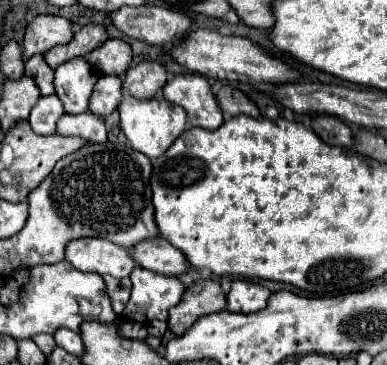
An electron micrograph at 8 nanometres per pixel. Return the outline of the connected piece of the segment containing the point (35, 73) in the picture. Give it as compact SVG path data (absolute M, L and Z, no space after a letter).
M34 55L26 61L26 75L32 75L42 91L42 95L54 93L54 69L44 61L44 55Z

